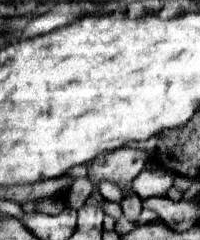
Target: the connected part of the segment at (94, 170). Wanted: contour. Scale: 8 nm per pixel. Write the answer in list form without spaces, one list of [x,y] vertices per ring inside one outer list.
[[[123,146],[109,152],[105,158],[93,160],[89,164],[87,176],[93,182],[93,188],[97,188],[101,180],[109,180],[123,188],[129,186],[131,180],[145,168],[147,160],[149,160],[147,152]]]

